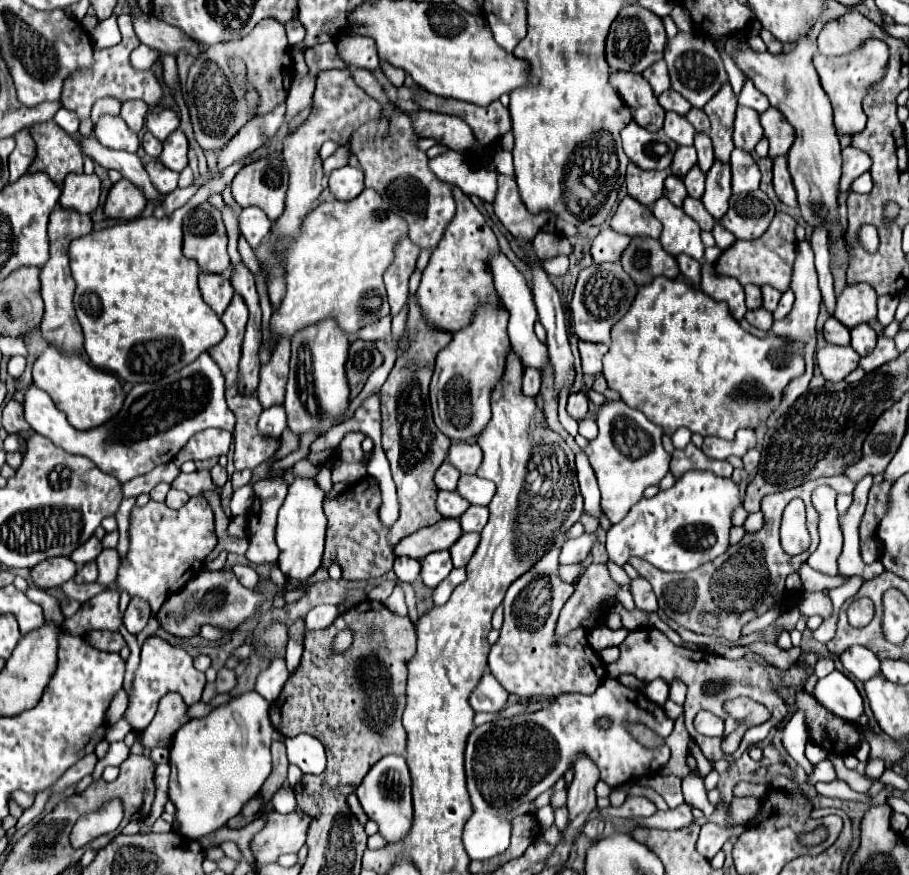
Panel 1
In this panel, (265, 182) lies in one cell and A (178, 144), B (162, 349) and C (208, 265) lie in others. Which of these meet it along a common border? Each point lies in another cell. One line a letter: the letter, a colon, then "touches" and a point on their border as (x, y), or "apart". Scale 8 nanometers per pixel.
A: apart
B: touches (238, 171)
C: apart

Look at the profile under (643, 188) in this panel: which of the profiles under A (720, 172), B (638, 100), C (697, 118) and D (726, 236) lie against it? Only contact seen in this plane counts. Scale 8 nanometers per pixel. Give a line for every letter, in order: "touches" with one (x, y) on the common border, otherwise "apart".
A: apart
B: apart
C: apart
D: apart

